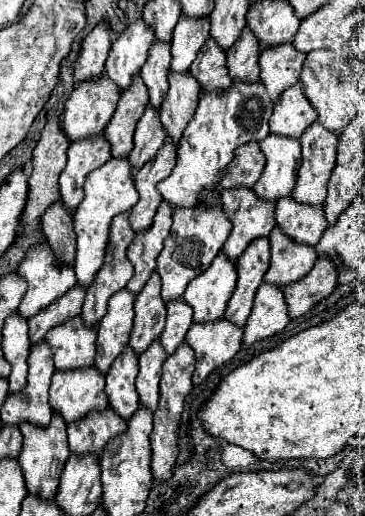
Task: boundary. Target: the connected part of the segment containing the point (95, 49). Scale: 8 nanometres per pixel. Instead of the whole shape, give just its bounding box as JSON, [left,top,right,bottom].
[74,21,114,81]

